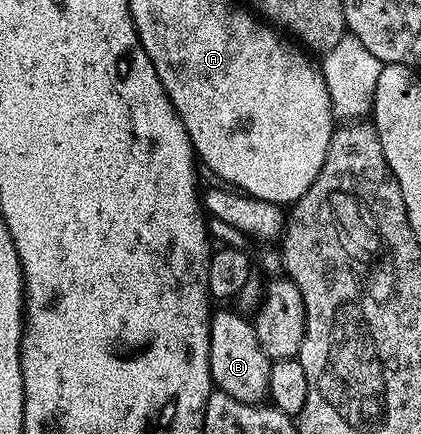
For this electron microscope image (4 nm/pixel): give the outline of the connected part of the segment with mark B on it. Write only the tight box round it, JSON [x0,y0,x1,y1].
[208,311,271,404]

